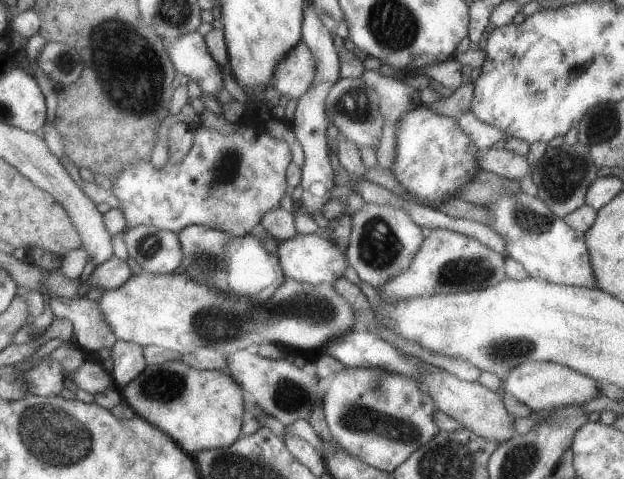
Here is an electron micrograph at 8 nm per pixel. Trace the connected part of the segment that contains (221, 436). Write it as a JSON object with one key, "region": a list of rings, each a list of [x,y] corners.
{"region":[[[182,360],[146,364],[145,369],[121,389],[121,393],[136,415],[162,429],[192,457],[196,452],[233,445],[242,436],[247,418],[245,391],[229,374],[200,370]]]}

